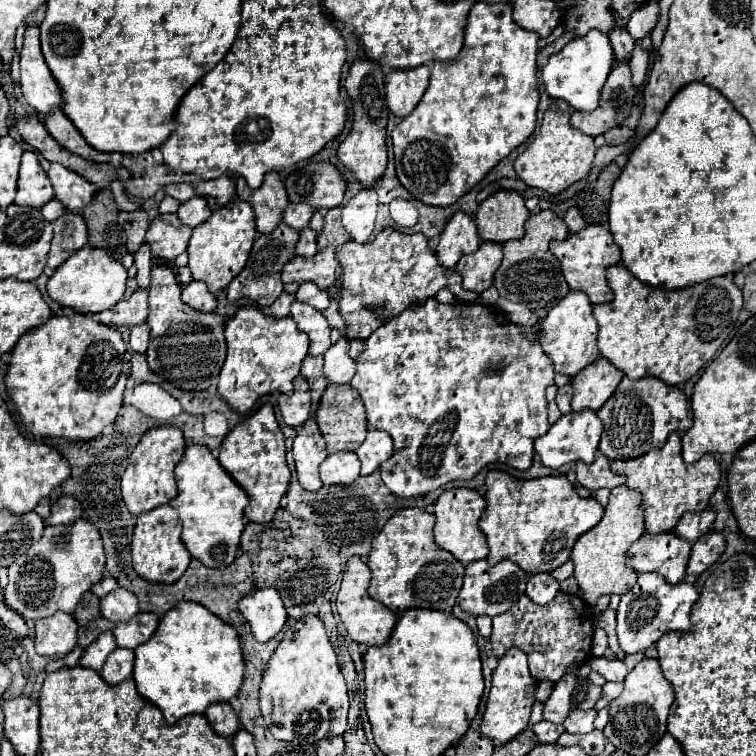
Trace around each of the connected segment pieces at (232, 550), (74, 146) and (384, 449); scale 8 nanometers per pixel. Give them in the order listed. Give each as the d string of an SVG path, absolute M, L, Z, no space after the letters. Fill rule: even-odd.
M186 446L182 460L176 464L178 496L170 506L182 522L182 542L188 552L210 568L228 566L236 558L240 534L244 530L244 508L248 506L246 492L220 466L218 458L206 446Z
M54 110L54 114L50 114L50 118L44 120L44 126L50 132L50 136L66 150L70 150L86 160L92 160L92 162L110 162L112 154L98 152L96 148L92 148L62 110Z
M370 430L366 440L362 442L362 446L356 450L360 462L362 462L362 476L372 474L374 470L380 468L380 464L384 460L388 460L392 456L392 438L386 432L378 432L378 430Z

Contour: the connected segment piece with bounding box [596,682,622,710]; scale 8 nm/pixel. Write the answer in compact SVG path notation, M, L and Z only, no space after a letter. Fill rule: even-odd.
M606 682L606 684L602 686L602 696L600 696L600 700L596 702L596 710L606 708L614 698L620 696L620 692L622 692L622 684L620 684L620 682Z

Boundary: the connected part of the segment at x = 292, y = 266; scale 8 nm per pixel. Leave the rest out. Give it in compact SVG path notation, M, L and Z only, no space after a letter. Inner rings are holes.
M328 246L320 252L316 252L312 258L300 258L296 256L290 260L282 270L282 282L314 282L320 288L330 288L336 284L336 280L342 278L342 266L334 258L336 248Z

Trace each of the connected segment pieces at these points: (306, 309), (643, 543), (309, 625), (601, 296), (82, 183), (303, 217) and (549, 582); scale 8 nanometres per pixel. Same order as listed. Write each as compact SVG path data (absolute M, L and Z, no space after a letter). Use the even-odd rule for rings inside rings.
M294 300L290 316L298 324L298 328L310 336L308 354L310 356L322 356L332 344L330 342L330 326L328 326L326 318L322 316L322 312L314 310L312 306L302 306L302 302Z
M664 532L664 534L642 534L626 552L626 566L634 568L636 572L656 572L666 578L668 584L678 584L682 582L690 558L690 548L692 544L686 542L686 538L678 538L674 532Z
M306 614L302 620L298 620L284 636L284 640L278 644L274 656L270 658L264 678L260 682L260 710L264 716L264 722L268 730L278 740L286 742L306 742L306 744L318 744L324 738L336 738L344 736L348 728L348 692L344 676L338 668L334 648L326 636L324 624L318 616Z
M592 224L592 226L582 228L576 234L570 234L562 242L552 240L550 252L560 260L562 274L564 274L564 278L566 278L566 282L572 290L580 290L580 292L588 294L592 304L610 302L614 298L610 286L606 282L606 268L620 262L620 250L618 250L618 246L616 246L608 228L604 228L600 224Z
M52 162L48 170L50 182L54 186L56 198L66 206L67 210L82 209L94 198L96 188L86 178L76 172L64 168L62 164Z
M290 202L290 204L284 208L282 222L288 224L290 228L294 228L294 230L302 230L302 228L308 226L308 220L310 220L312 212L314 212L312 206L306 206L306 204L302 204L302 202L300 202L300 204L292 204L292 202Z
M548 572L530 574L528 586L526 586L526 594L528 594L528 598L532 598L532 602L546 604L558 594L558 582Z

